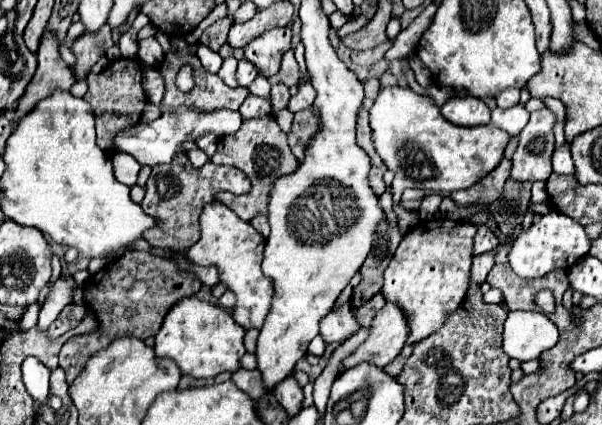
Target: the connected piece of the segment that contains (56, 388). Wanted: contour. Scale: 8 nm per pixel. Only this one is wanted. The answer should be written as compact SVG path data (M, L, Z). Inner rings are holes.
M55 368L51 370L51 376L49 376L49 392L59 396L63 400L63 408L69 408L71 406L71 398L67 398L67 382L65 382L65 372L63 368Z

